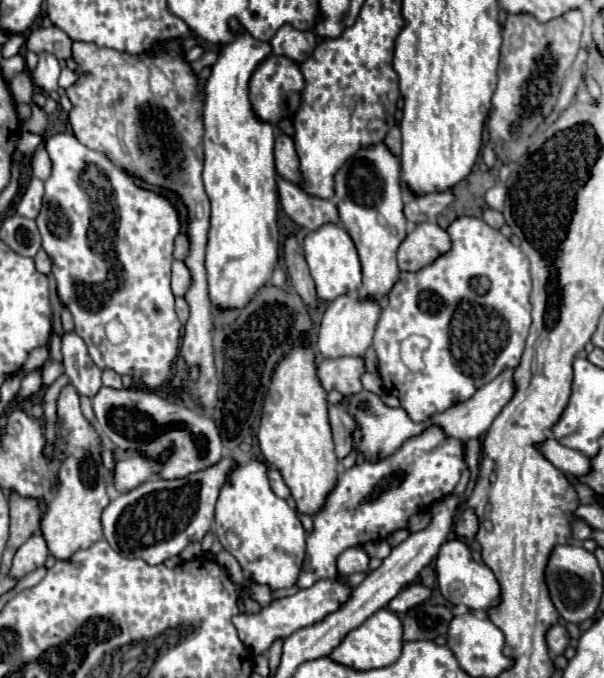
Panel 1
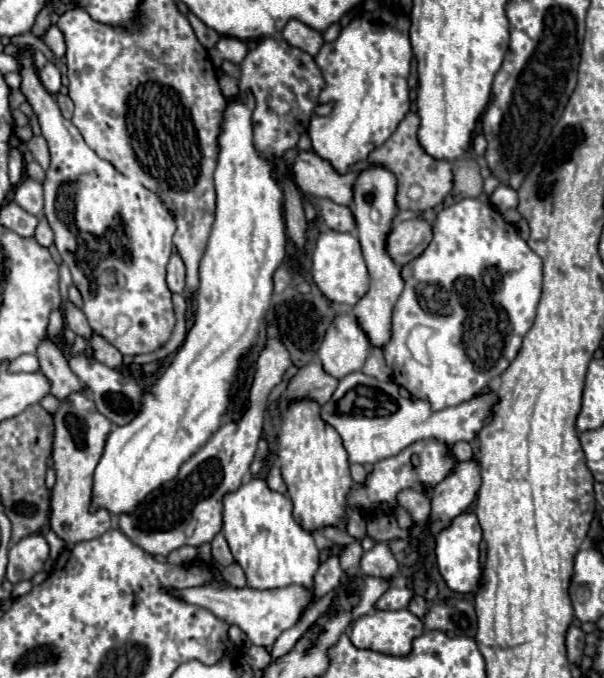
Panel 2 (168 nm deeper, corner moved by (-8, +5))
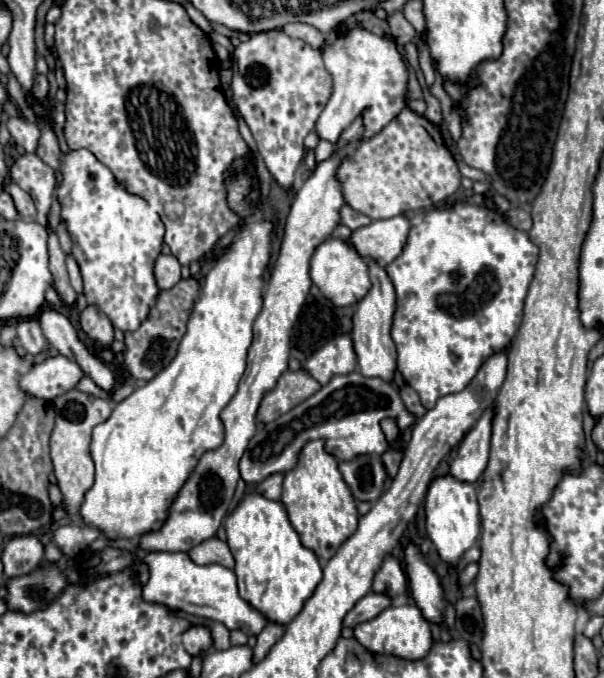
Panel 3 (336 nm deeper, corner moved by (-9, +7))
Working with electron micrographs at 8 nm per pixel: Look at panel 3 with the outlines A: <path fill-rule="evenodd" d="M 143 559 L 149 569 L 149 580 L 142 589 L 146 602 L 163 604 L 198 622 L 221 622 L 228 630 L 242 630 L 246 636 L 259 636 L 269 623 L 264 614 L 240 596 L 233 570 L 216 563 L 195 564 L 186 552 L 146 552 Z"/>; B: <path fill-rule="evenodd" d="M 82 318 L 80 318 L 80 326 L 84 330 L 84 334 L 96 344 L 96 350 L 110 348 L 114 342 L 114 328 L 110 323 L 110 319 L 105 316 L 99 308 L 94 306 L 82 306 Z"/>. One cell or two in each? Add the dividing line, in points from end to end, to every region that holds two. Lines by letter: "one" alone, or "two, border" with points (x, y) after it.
A: one
B: one

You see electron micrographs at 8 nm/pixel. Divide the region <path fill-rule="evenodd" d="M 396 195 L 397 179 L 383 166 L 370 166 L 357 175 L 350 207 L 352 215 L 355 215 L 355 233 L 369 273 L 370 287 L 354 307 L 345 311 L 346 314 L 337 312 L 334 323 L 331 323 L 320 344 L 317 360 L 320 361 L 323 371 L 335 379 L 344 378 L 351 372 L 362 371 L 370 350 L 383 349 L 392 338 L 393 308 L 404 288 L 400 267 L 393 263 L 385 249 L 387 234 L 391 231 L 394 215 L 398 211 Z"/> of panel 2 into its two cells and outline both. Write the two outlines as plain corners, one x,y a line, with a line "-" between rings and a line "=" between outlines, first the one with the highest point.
370,166
370,168
357,175
353,202
350,207
352,215
355,215
355,233
369,273
370,287
367,294
348,311
357,320
359,328
365,332
372,348
383,349
391,340
393,308
404,288
400,267
393,263
385,249
387,234
391,231
394,215
398,211
396,195
397,179
392,172
389,172
383,166
=
349,311
337,312
320,344
318,361
324,372
341,379
351,372
362,371
372,349
365,332

